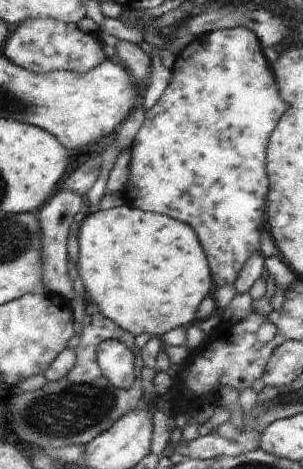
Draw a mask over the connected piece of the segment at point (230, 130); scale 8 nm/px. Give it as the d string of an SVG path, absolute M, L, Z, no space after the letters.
M238 26L216 30L195 36L194 42L187 45L177 53L175 63L171 69L173 77L165 89L161 99L155 100L151 109L145 112L145 121L141 125L133 144L131 145L131 162L129 165L129 178L121 191L121 200L128 207L141 209L143 212L156 212L189 225L198 236L200 245L205 251L209 263L212 281L215 288L234 283L243 265L254 252L260 249L260 237L263 227L266 227L266 204L269 193L266 165L266 150L270 136L273 134L279 119L285 114L286 105L281 99L278 86L275 84L274 72L265 58L258 38L248 28Z

